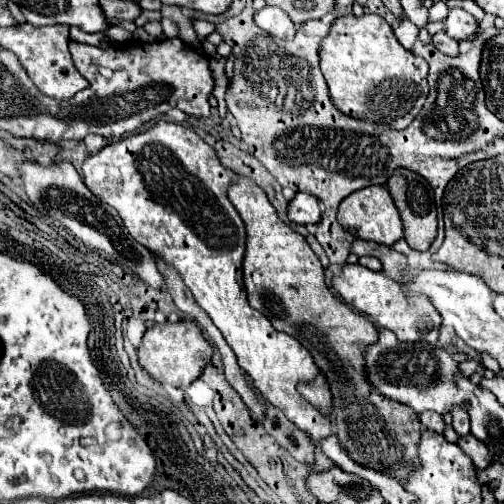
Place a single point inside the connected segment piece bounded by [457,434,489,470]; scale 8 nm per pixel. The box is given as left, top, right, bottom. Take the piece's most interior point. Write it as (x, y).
(475, 449)

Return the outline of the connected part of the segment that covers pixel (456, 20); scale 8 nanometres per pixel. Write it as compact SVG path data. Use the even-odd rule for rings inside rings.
M451 8L449 10L449 16L445 20L445 26L447 26L447 34L455 40L463 40L467 36L471 36L475 30L477 30L477 24L475 24L475 18L461 10L461 8Z

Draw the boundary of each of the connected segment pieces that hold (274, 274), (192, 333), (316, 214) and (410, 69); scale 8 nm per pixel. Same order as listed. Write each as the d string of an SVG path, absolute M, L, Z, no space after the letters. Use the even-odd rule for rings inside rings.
M237 174L237 180L229 186L229 200L237 208L245 224L245 232L247 232L247 248L245 248L245 258L243 258L243 282L247 288L251 308L259 310L265 318L269 318L269 322L277 330L291 334L311 352L315 364L321 368L321 372L331 384L337 436L341 444L347 448L347 452L353 456L353 460L377 472L383 472L395 480L407 480L413 464L417 462L417 442L421 434L421 422L419 422L419 416L411 412L411 408L397 404L393 400L387 400L385 396L377 394L367 384L361 346L373 344L377 340L375 324L369 322L359 312L351 310L335 294L331 294L331 290L325 284L323 266L319 258L315 256L315 252L311 250L311 246L307 244L307 240L279 218L277 210L271 206L265 192L251 178Z
M181 320L181 322L163 322L163 324L153 324L147 328L141 346L137 348L139 354L139 364L141 368L157 382L161 384L171 384L175 388L187 388L193 384L205 364L209 362L213 354L213 346L203 338L201 330L197 324L191 320Z
M297 192L295 198L289 202L289 220L297 224L317 224L321 220L319 200L311 194Z
M349 14L349 16L341 16L335 18L331 32L323 38L321 42L321 72L327 80L329 86L329 96L333 100L333 104L347 116L351 118L359 118L359 120L371 120L371 122L383 122L389 128L395 130L403 130L407 128L413 118L421 112L423 102L429 94L429 86L427 86L427 62L423 58L417 58L413 52L405 50L391 26L375 14L363 14L361 18Z

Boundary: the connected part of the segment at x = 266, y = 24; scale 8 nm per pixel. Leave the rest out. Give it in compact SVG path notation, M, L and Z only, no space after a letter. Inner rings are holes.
M265 6L263 10L255 12L255 24L263 28L265 32L269 32L271 36L277 36L283 40L293 40L297 32L289 16L281 8L275 8L275 6Z

